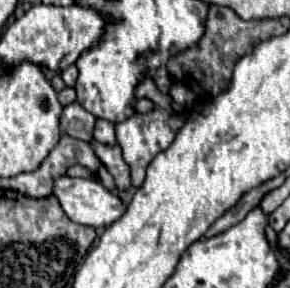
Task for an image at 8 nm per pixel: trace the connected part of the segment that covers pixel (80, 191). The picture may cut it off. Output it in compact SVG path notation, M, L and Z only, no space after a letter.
M61 176L55 180L53 194L59 198L65 214L83 226L109 226L127 210L123 200L99 180Z

